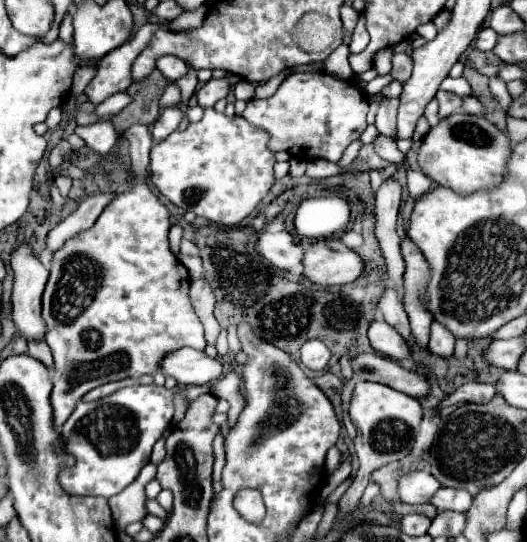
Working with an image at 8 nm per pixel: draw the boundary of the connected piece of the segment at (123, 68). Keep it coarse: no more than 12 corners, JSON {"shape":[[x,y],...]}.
{"shape":[[146,23],[96,63],[84,91],[94,105],[132,83],[130,67],[164,23]]}

